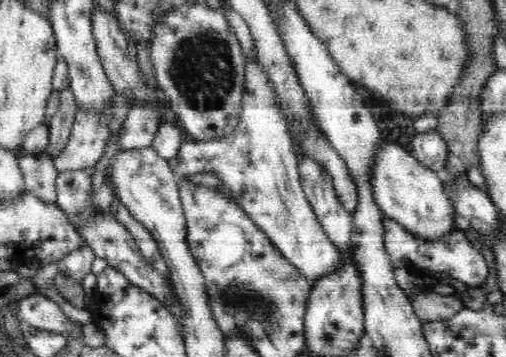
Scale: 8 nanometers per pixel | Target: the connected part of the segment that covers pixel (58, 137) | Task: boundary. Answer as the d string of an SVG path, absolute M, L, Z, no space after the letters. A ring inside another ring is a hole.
M70 88L60 93L60 105L50 118L50 144L44 152L56 158L66 148L79 108Z

